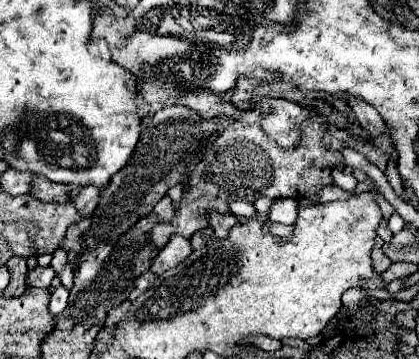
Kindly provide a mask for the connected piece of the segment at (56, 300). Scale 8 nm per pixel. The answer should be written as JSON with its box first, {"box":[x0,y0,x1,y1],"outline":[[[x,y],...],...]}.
{"box":[48,285,68,315],"outline":[[[60,285],[58,289],[54,289],[52,297],[50,297],[50,305],[48,309],[52,311],[52,315],[60,315],[66,309],[66,299],[68,299],[68,291],[64,285]]]}

